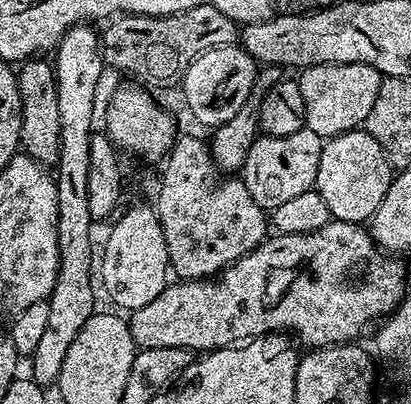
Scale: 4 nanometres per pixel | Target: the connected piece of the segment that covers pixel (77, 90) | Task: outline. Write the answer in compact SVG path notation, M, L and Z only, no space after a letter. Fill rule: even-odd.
M91 24L70 26L59 39L53 51L53 69L57 84L57 109L61 112L61 152L55 180L55 231L59 267L53 284L49 304L49 320L45 320L45 332L37 343L30 359L30 377L40 386L58 383L61 360L73 342L73 336L81 330L81 324L96 313L95 290L91 287L93 258L91 262L91 225L89 212L89 148L95 122L95 89L103 78L105 63L101 53L101 38Z

